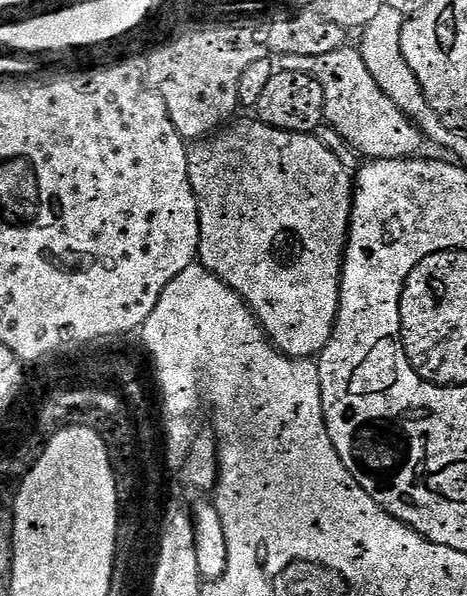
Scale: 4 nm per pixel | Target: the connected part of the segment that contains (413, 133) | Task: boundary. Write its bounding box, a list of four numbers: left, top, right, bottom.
[285,47,425,161]

